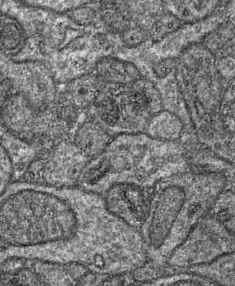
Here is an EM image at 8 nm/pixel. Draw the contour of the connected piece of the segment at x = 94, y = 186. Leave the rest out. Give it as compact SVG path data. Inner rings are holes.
M146 133L120 134L109 141L101 154L90 159L79 174L76 186L105 196L115 185L132 185L147 190L162 179L190 171L184 140L154 139Z

